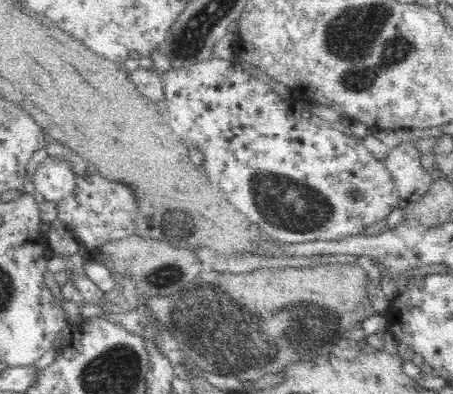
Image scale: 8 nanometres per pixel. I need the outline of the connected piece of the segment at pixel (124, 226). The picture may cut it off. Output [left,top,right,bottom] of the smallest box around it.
[56,171,138,250]

